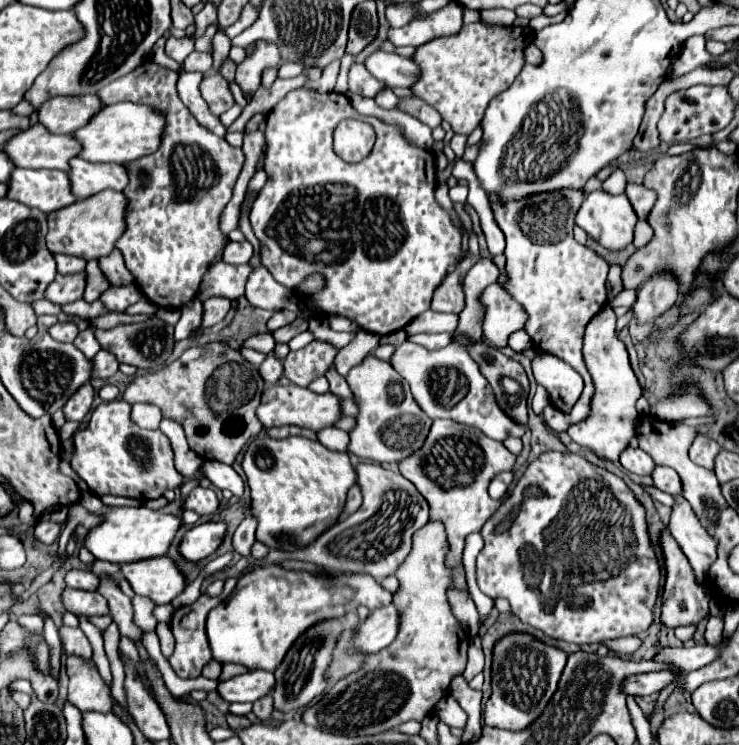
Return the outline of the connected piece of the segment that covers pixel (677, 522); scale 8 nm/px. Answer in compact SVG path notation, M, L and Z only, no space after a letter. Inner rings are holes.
M682 496L676 498L676 506L670 516L668 532L674 536L674 540L678 542L678 546L690 560L698 582L706 582L708 570L712 562L716 560L718 542L706 532L706 528L700 524L690 504Z

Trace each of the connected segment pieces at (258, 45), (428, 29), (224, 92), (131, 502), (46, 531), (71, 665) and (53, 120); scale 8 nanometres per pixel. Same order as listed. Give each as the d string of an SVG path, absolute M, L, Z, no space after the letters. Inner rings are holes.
M258 40L254 42L252 54L246 54L246 58L236 66L236 84L246 94L246 100L250 102L254 92L260 88L262 72L266 68L280 68L282 56L276 44Z
M450 2L442 10L434 14L426 14L424 18L412 20L410 24L388 30L388 40L394 46L414 46L426 44L428 40L444 34L456 34L462 28L462 6L456 2Z
M210 72L204 76L200 84L200 92L202 92L202 98L208 102L212 114L216 116L226 112L234 104L234 98L228 90L228 82L218 72Z
M102 496L100 498L106 506L140 506L138 500L134 498L118 498L118 496Z
M40 520L34 528L34 536L36 540L40 540L42 544L52 544L58 540L60 534L60 524L56 522L48 522L48 520Z
M68 660L68 702L84 712L110 712L114 700L110 688L100 678L94 664L80 664L80 660Z
M56 96L38 110L40 124L56 134L72 134L104 108L98 96Z

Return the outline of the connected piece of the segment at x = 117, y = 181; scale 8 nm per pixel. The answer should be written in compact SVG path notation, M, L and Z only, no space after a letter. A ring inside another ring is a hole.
M82 158L70 164L70 182L76 198L94 196L106 188L124 190L128 184L128 172L122 164L92 164Z

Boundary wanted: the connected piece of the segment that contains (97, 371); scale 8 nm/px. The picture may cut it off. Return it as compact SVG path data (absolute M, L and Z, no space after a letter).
M100 350L92 360L92 372L90 372L90 378L110 378L118 372L118 360L114 354L110 354L108 350Z

